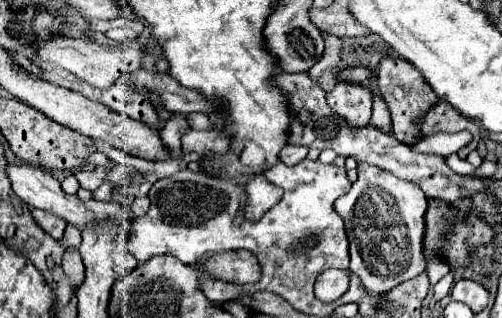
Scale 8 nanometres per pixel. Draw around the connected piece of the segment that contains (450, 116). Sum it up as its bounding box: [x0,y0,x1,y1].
[418,99,480,159]

